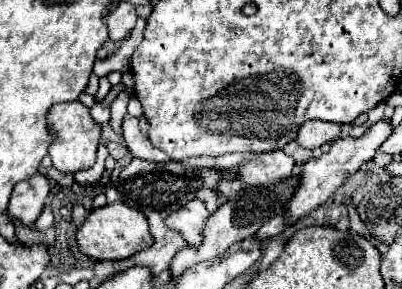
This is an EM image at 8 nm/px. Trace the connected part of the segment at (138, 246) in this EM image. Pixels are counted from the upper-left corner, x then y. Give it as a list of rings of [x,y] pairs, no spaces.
[[[120,201],[108,203],[100,209],[92,209],[90,215],[86,217],[86,221],[82,223],[82,227],[78,229],[76,239],[78,239],[78,249],[84,255],[98,261],[124,260],[142,251],[142,249],[150,247],[150,243],[154,243],[150,229],[148,229],[148,221],[142,215],[142,211],[130,209]]]

